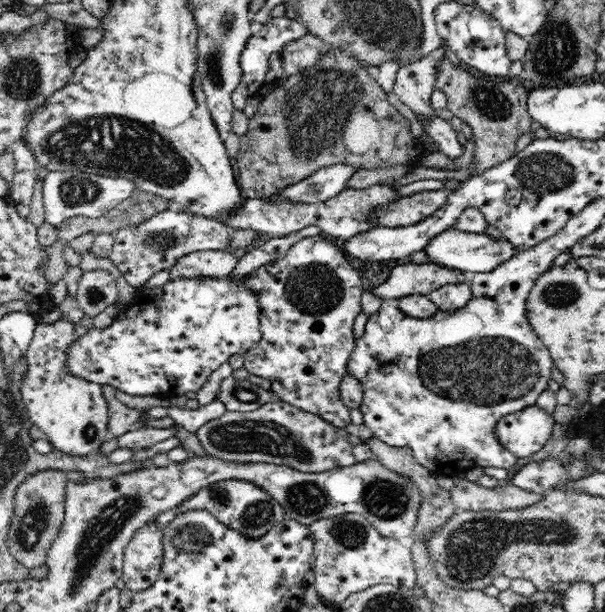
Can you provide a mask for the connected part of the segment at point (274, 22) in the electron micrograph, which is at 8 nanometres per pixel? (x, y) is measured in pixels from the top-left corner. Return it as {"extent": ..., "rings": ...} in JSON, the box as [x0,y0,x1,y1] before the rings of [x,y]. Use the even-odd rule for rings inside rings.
{"extent":[232,17,308,111],"rings":[[[270,17],[266,23],[262,25],[258,32],[252,33],[248,38],[246,46],[240,55],[240,64],[243,70],[242,80],[232,93],[234,109],[244,111],[246,100],[252,95],[256,95],[262,84],[266,80],[266,72],[268,72],[268,60],[270,54],[276,54],[286,43],[292,42],[308,33],[307,27],[299,19],[289,19],[288,17]]]}

